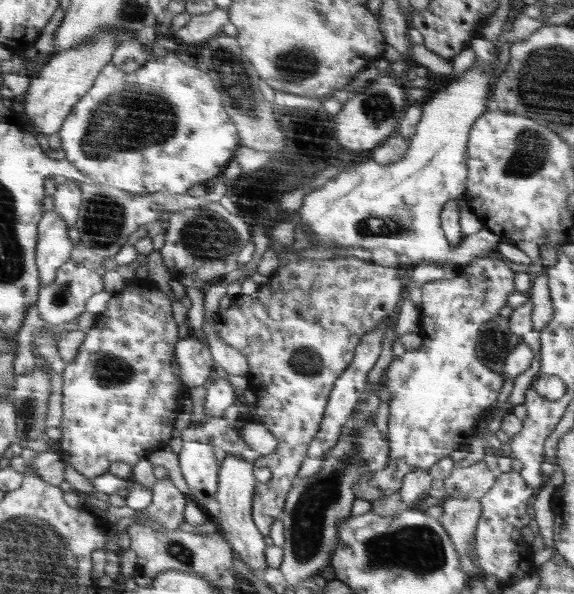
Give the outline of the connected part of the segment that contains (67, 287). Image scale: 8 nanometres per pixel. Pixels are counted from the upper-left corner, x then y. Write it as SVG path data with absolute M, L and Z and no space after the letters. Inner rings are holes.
M71 260L58 270L52 284L42 286L39 290L38 301L36 302L39 319L48 326L61 326L61 324L78 320L81 314L86 312L85 307L89 298L93 294L103 292L106 288L108 288L106 277Z

